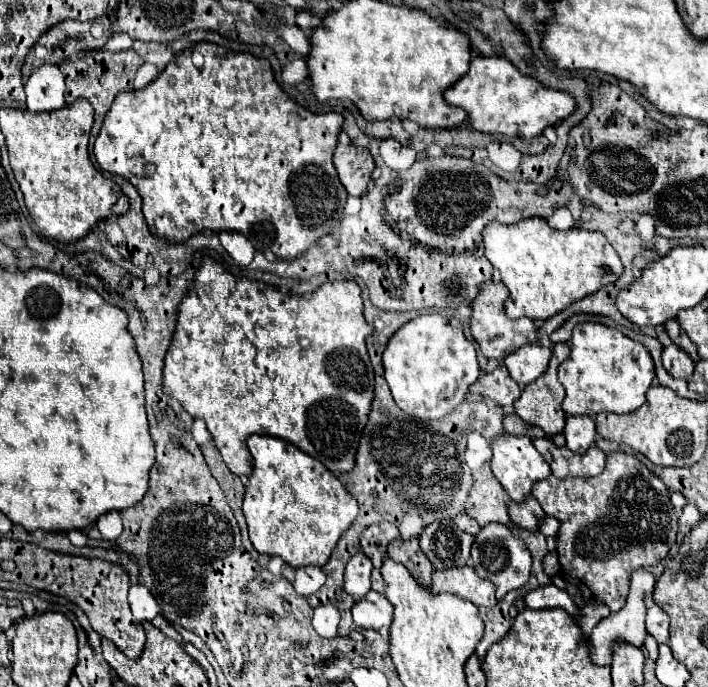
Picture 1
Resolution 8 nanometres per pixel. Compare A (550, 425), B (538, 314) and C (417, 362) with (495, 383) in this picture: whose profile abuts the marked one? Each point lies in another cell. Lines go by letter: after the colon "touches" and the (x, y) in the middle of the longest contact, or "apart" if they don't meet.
A: touches (518, 398)
B: apart
C: touches (474, 382)

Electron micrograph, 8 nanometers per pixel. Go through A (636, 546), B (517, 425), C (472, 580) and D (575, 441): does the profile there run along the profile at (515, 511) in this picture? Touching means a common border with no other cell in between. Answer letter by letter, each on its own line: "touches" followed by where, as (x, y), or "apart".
A: touches (539, 504)
B: apart
C: apart
D: apart

